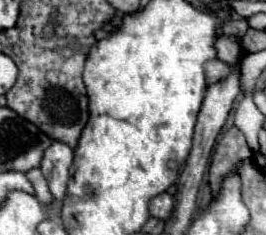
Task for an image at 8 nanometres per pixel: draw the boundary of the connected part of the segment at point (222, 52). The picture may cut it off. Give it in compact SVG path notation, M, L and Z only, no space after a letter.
M222 35L215 43L218 59L228 63L236 64L240 59L240 45L236 41L232 41L228 37Z

